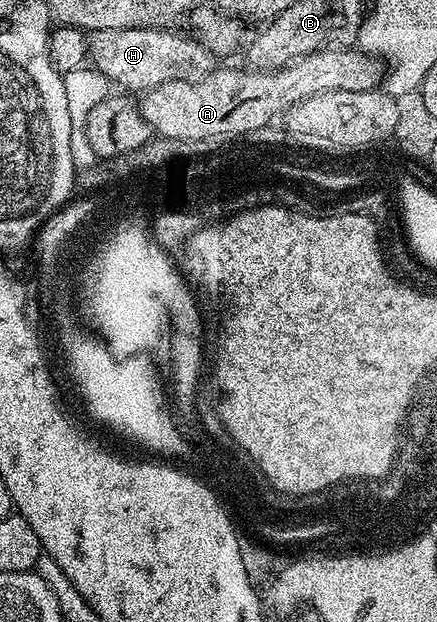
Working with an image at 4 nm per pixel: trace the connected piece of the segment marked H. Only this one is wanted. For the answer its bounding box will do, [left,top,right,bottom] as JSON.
[89,28,215,92]

